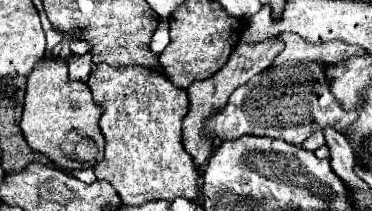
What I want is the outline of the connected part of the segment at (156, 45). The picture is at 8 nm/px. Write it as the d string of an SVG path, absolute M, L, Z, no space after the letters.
M161 19L157 30L155 30L155 34L153 34L153 38L151 38L151 50L153 50L153 54L161 54L161 50L169 42L169 19Z

